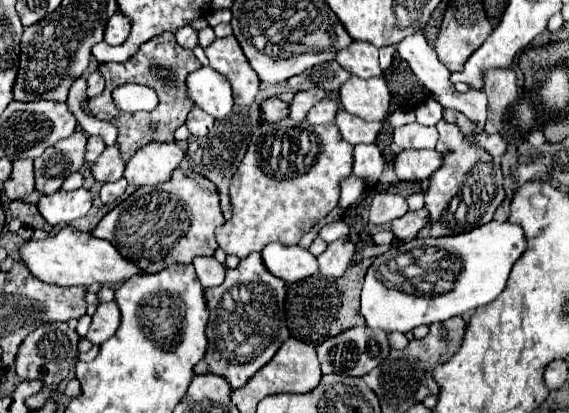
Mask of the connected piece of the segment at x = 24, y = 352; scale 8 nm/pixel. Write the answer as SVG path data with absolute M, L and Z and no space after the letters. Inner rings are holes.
M44 323L32 331L20 345L16 355L16 373L22 379L44 379L44 385L60 385L70 375L70 365L78 353L78 333L66 323Z

